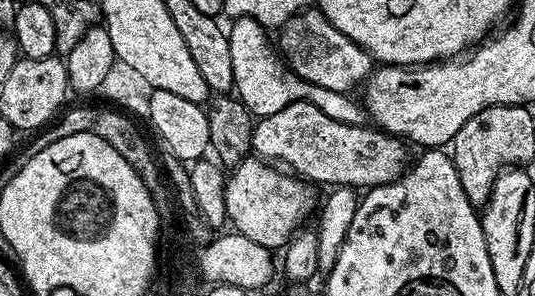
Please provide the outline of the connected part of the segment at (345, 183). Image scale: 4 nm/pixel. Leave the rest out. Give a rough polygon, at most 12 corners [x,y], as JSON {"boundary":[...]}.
{"boundary":[[311,102],[260,119],[252,153],[310,183],[372,188],[402,139]]}

